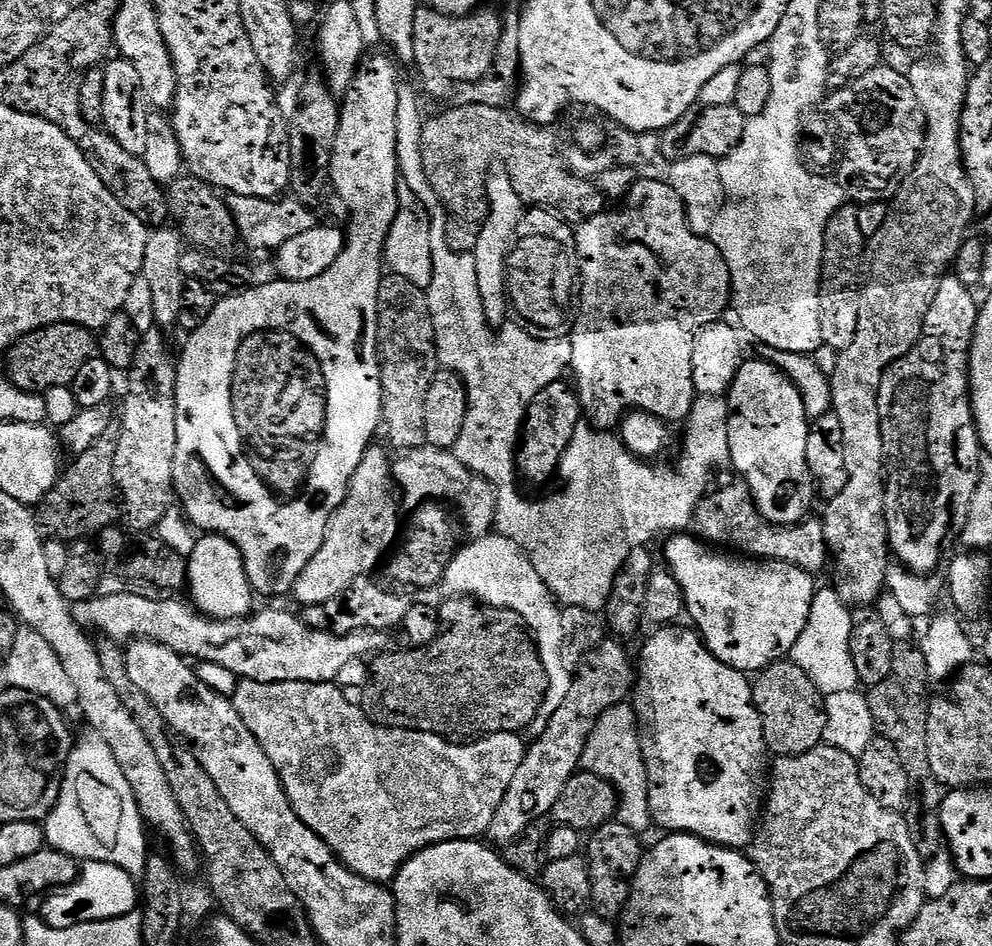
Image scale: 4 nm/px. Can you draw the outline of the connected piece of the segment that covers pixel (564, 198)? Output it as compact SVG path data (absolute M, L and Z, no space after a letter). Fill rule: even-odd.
M475 102L448 108L437 116L429 115L422 130L422 166L426 166L432 196L448 207L449 217L457 216L460 220L469 220L474 226L479 225L488 217L485 191L488 174L499 162L510 174L518 194L529 205L540 210L569 212L564 213L569 217L596 216L602 208L592 204L593 181L591 184L564 168L560 161L560 144L552 131L551 127L524 119L511 107L499 108Z

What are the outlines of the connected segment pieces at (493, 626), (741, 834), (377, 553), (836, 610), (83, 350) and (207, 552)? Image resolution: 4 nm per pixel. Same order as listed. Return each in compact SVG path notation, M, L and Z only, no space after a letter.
M448 598L445 601L445 604L440 604L438 608L444 629L436 640L421 648L405 647L404 652L385 650L373 659L376 661L371 661L370 679L366 687L366 704L370 709L372 719L377 724L384 725L385 728L405 728L415 732L429 732L445 738L483 738L499 732L523 733L525 731L523 728L528 728L535 722L536 715L539 714L540 707L543 706L544 699L548 696L548 687L550 687L548 672L544 668L532 633L528 631L517 612L511 612L505 608L490 608L475 598Z
M664 626L644 644L644 653L638 656L638 683L634 688L634 707L637 717L642 721L642 743L644 746L644 765L648 771L648 801L652 823L658 829L668 828L672 834L687 834L697 836L699 840L707 840L709 844L718 844L722 848L744 850L751 845L752 838L758 827L758 817L762 812L762 801L766 796L766 777L770 772L770 753L766 746L762 718L756 709L756 702L752 699L753 681L747 675L714 658L708 651L699 631L691 627Z
M370 446L366 454L360 456L358 466L352 471L344 500L336 505L334 514L328 520L328 529L324 541L320 543L318 554L310 558L310 563L298 578L294 597L296 596L300 606L321 604L328 602L330 598L336 598L358 578L372 574L379 566L380 559L382 564L390 549L397 543L402 532L401 505L398 503L398 489L392 478L389 449L385 448Z
M817 587L806 630L802 630L802 638L798 638L798 642L792 647L790 659L793 664L806 670L818 690L827 695L858 688L860 679L858 670L854 670L852 657L852 612L835 587Z
M57 322L33 328L20 337L6 352L6 371L13 386L29 394L45 394L52 387L71 386L74 378L78 378L78 370L82 370L82 366L93 359L98 348L97 337L91 336L88 330L82 324Z
M204 534L187 553L188 583L192 588L191 603L196 611L211 616L214 620L237 620L253 611L254 586L248 581L248 567L240 553L240 545L231 538L215 534Z

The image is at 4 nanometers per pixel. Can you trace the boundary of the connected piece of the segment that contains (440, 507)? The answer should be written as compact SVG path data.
M425 502L413 511L416 513L413 514L412 521L409 524L407 521L406 531L387 561L388 572L394 579L401 580L412 588L432 588L435 584L437 587L443 581L448 564L458 551L456 524L444 508L447 507L440 502Z

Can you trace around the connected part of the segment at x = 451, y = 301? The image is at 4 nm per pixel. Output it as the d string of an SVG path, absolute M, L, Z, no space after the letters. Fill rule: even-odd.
M443 215L431 217L432 230L430 234L430 244L432 246L432 253L434 254L434 278L430 282L430 286L426 289L428 296L428 305L430 306L430 314L432 321L436 327L436 353L440 356L441 365L449 372L456 372L461 378L464 379L464 385L468 391L468 409L466 410L466 426L462 426L462 435L458 437L458 442L455 446L455 454L464 465L471 472L476 472L480 476L485 476L496 488L496 511L498 513L499 523L504 523L502 528L503 535L512 537L521 548L527 552L528 557L532 559L532 565L542 578L545 585L547 585L549 592L561 605L564 606L582 606L586 610L594 610L600 612L607 609L608 599L610 598L610 590L614 586L614 578L618 574L618 570L622 566L622 562L626 562L626 558L632 555L633 550L636 548L643 548L651 545L651 540L655 536L663 537L665 534L680 534L685 531L684 528L693 523L696 514L696 505L709 491L710 485L713 483L712 475L715 474L719 468L728 468L730 464L730 438L728 437L728 402L724 396L696 396L696 401L692 407L692 413L688 415L686 427L688 429L684 432L684 444L688 447L688 456L684 456L677 462L676 468L655 468L655 463L645 462L637 453L632 452L620 439L619 435L612 430L601 430L587 422L582 422L574 430L574 438L570 442L570 446L566 450L566 454L560 463L560 470L558 473L559 479L564 479L564 485L561 486L560 492L556 492L553 496L548 496L545 500L527 500L526 497L520 496L520 492L516 489L516 480L518 481L518 473L516 470L516 450L520 433L524 426L524 414L528 410L528 405L532 402L534 395L534 387L532 388L532 380L540 380L541 385L551 384L553 380L561 379L562 373L566 368L566 344L563 339L548 339L541 338L539 335L533 334L531 331L520 328L508 328L504 326L499 329L500 332L495 336L493 325L489 324L488 318L484 313L484 303L478 292L478 266L476 265L476 258L472 252L455 252L448 238L448 228L444 224L445 217Z

